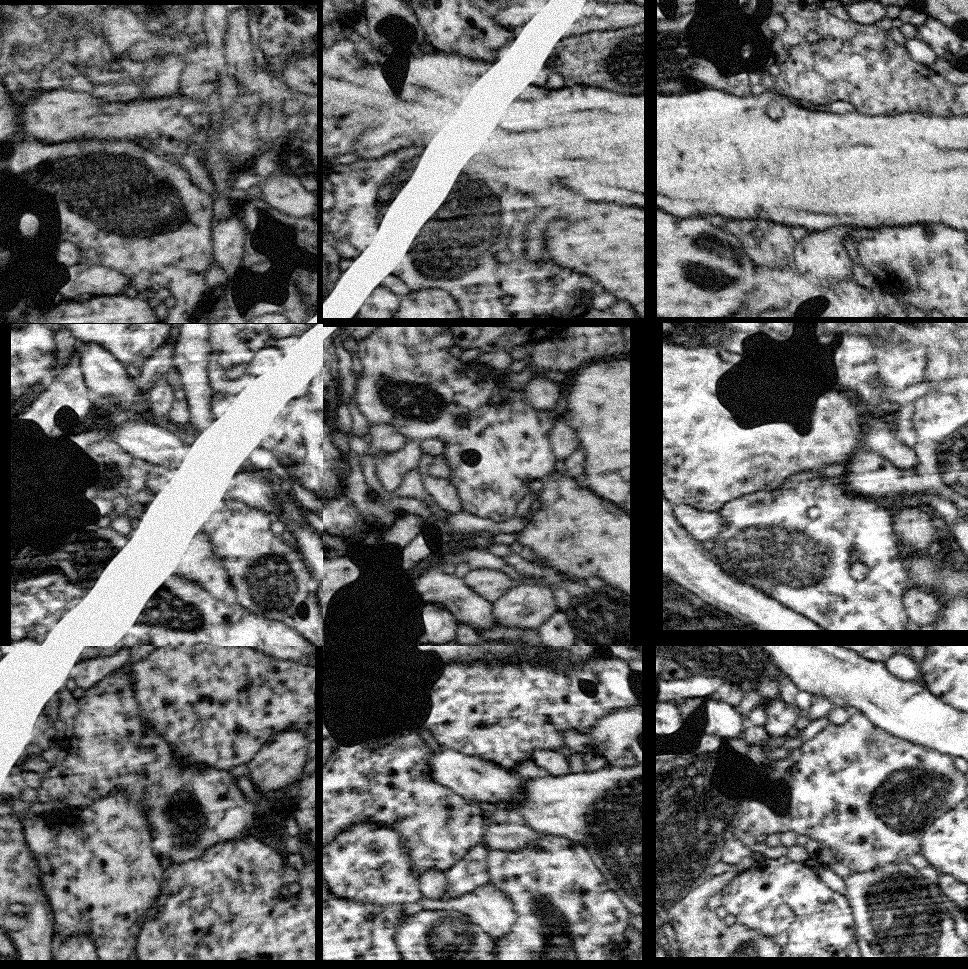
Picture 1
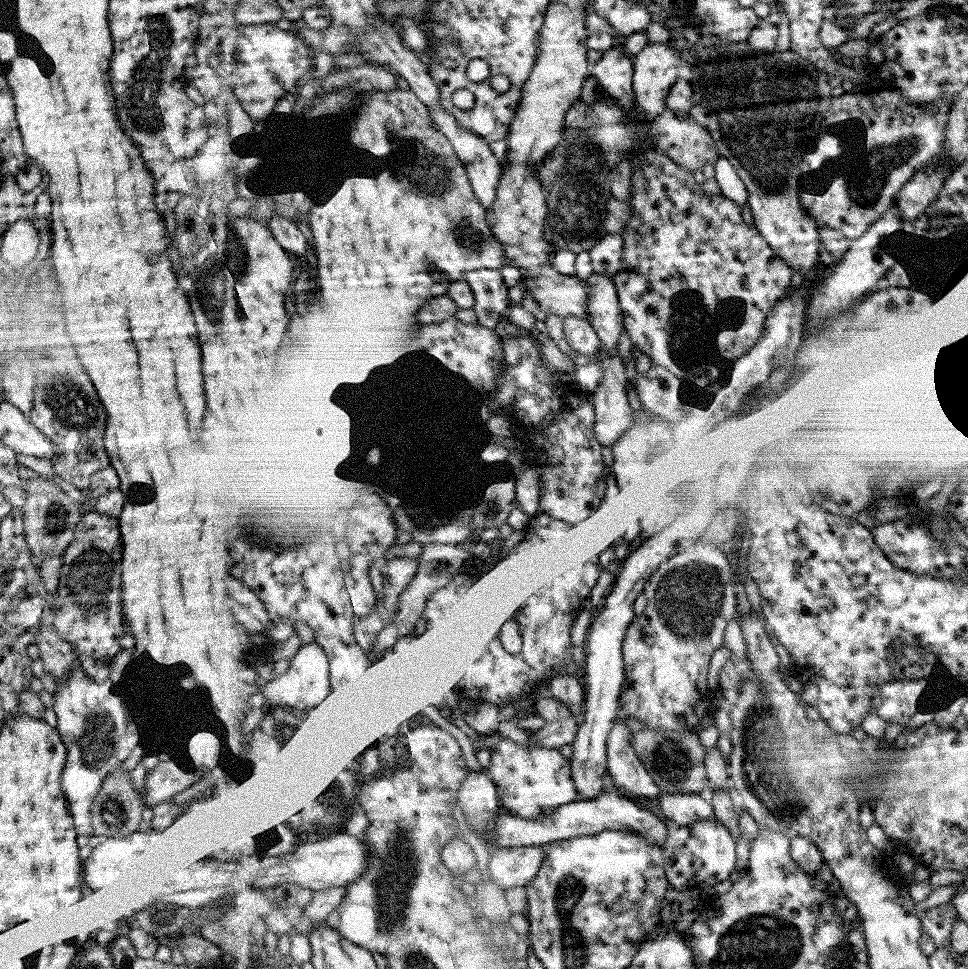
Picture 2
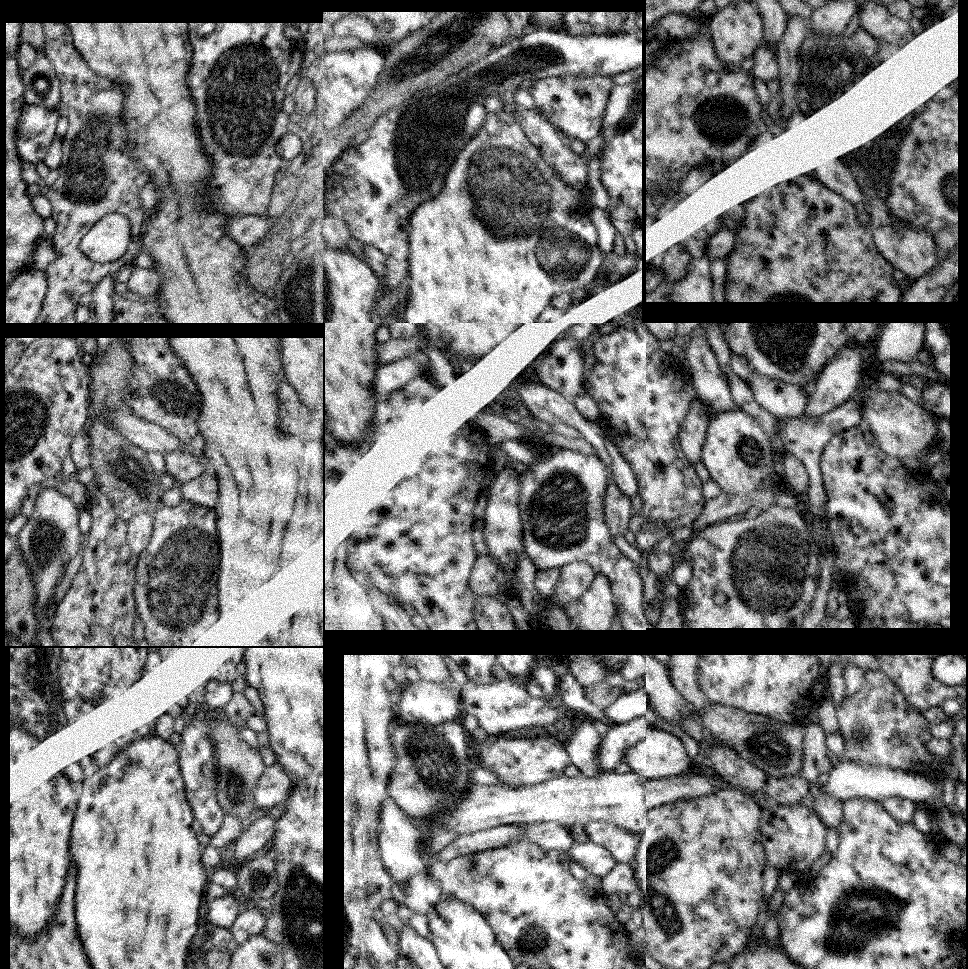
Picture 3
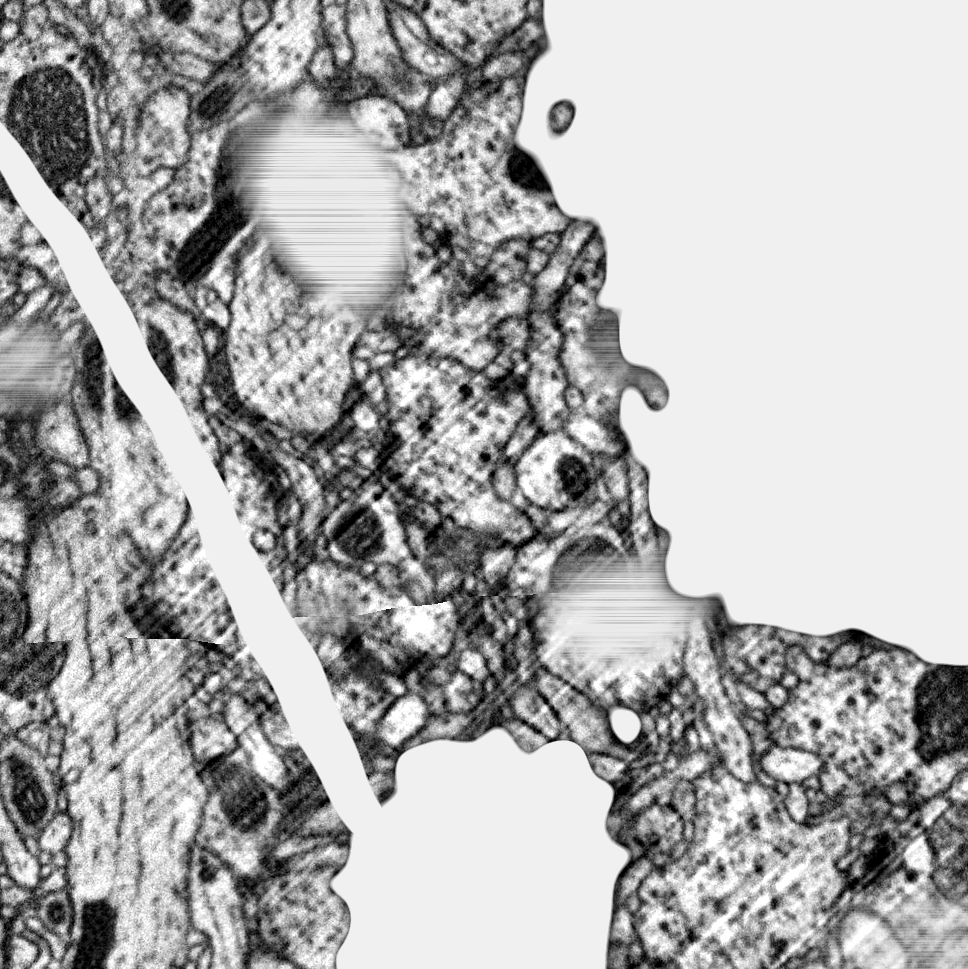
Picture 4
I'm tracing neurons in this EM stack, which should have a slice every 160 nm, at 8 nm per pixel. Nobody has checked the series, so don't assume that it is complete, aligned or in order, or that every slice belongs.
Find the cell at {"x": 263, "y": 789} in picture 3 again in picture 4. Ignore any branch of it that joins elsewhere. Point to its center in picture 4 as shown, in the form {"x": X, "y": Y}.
{"x": 53, "y": 840}

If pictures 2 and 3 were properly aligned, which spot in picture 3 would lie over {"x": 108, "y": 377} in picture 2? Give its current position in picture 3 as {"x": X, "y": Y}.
{"x": 193, "y": 355}

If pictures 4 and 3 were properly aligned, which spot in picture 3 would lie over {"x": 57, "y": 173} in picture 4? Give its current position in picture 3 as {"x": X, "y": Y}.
{"x": 246, "y": 149}

